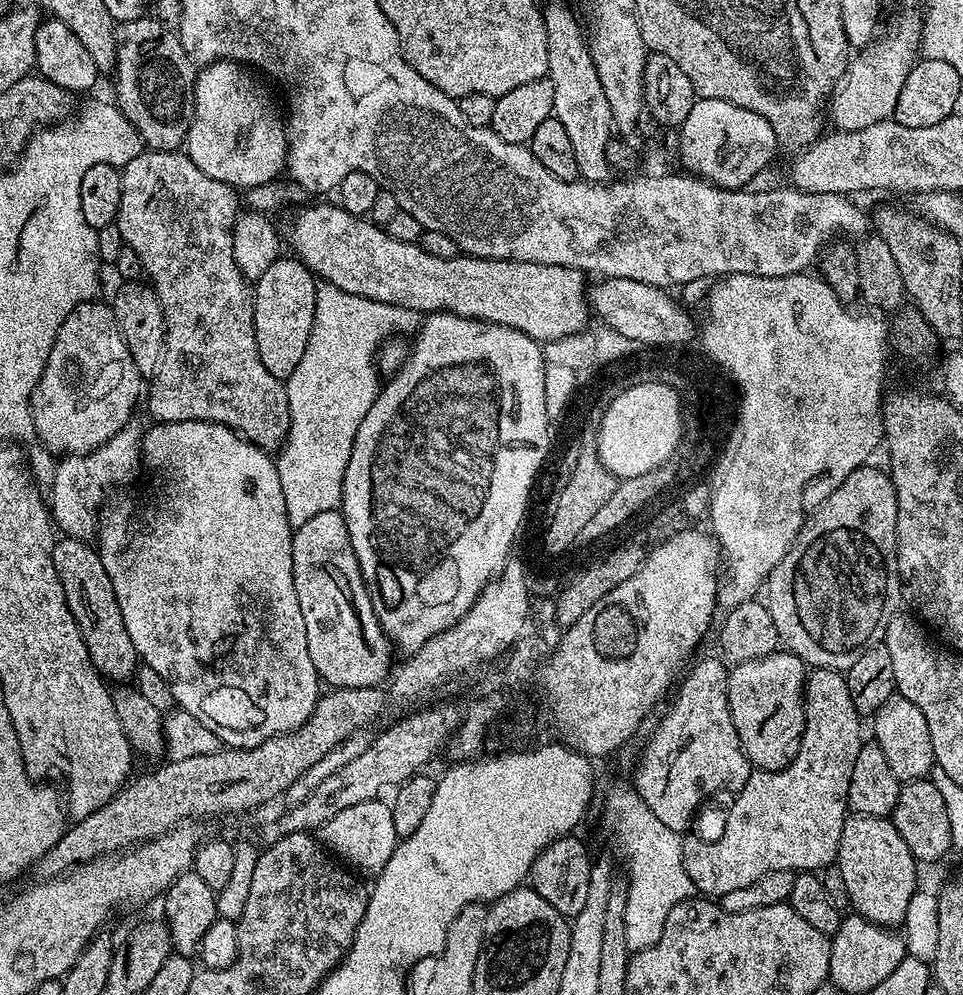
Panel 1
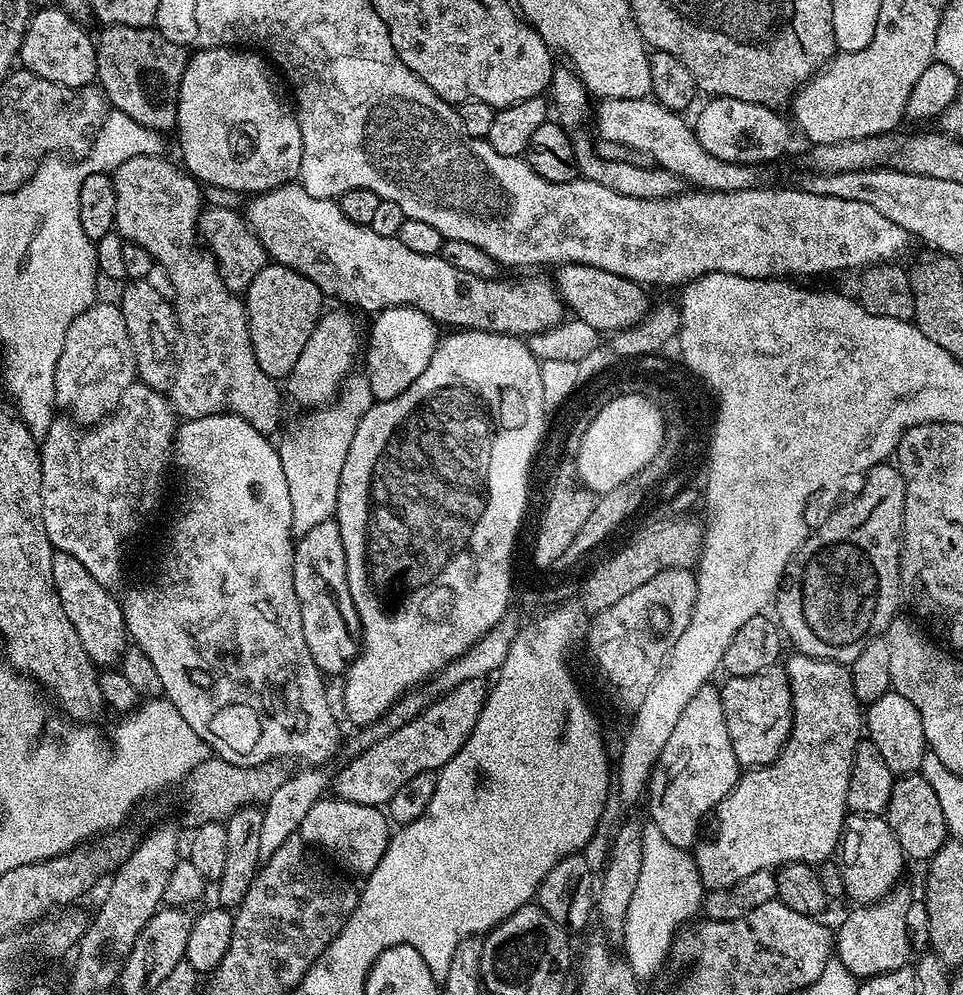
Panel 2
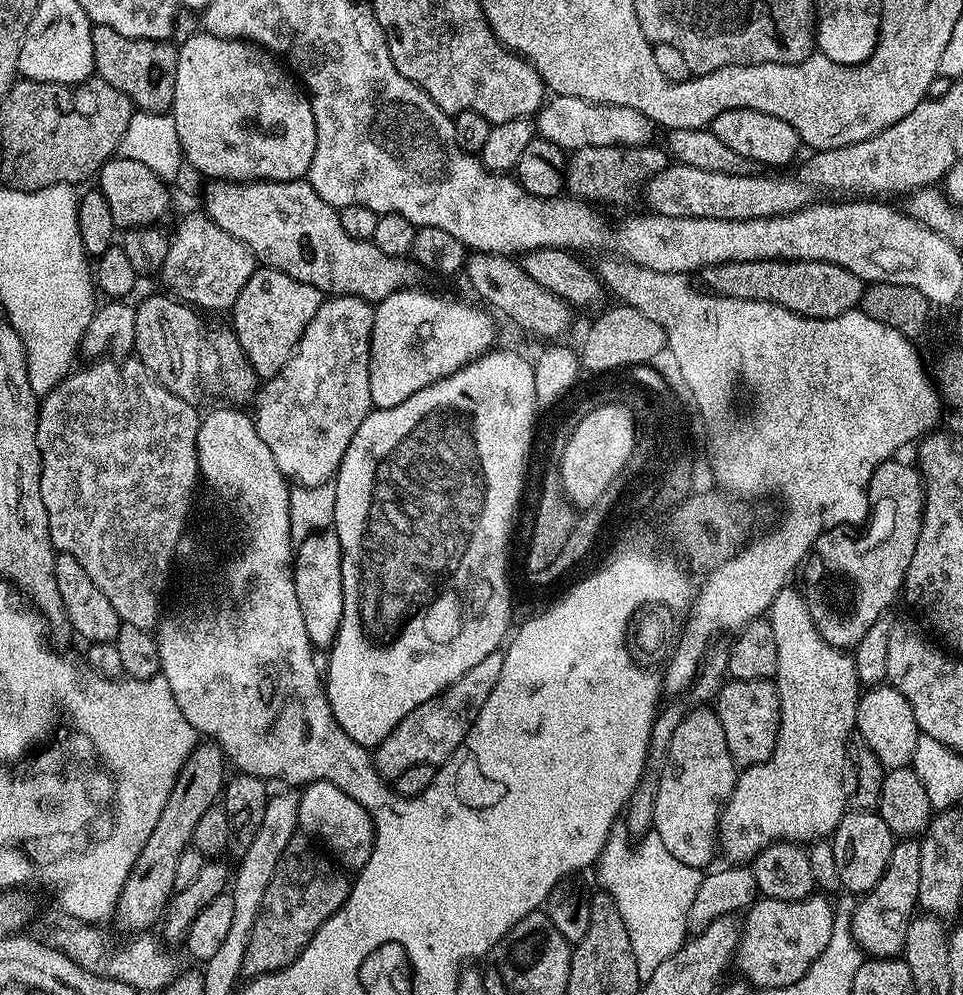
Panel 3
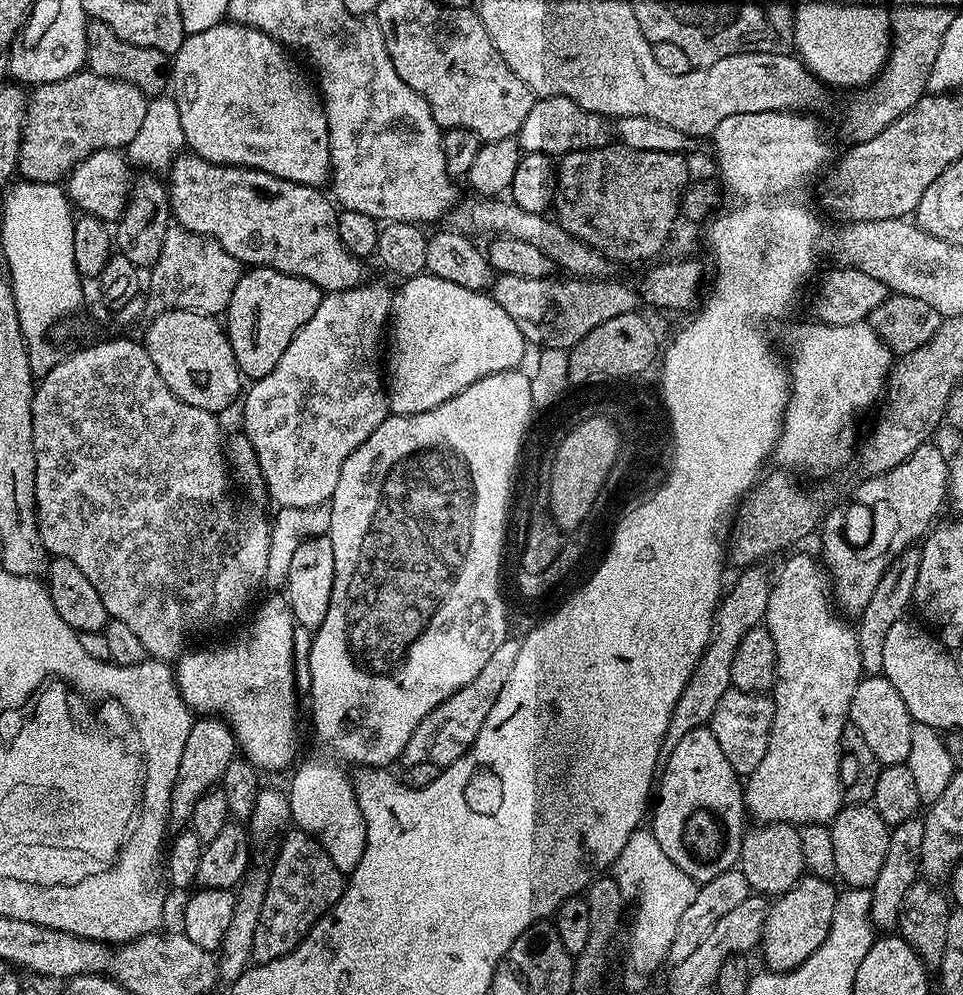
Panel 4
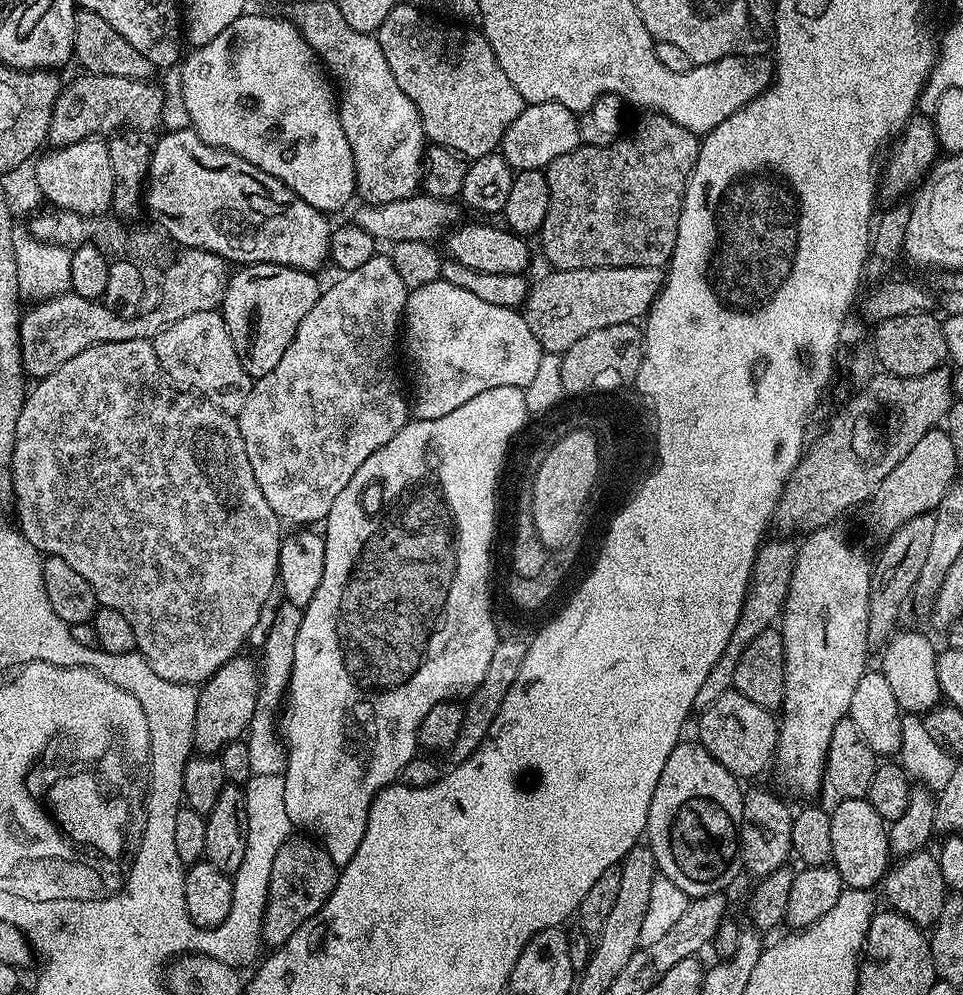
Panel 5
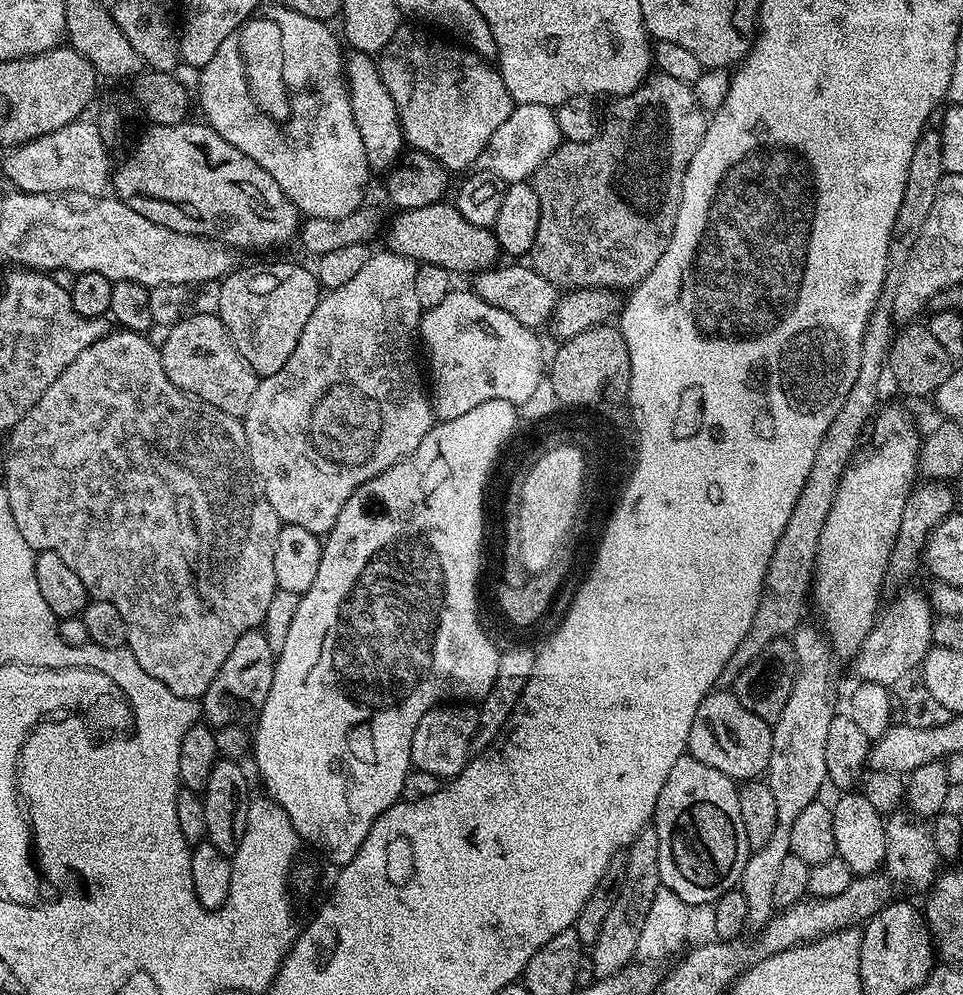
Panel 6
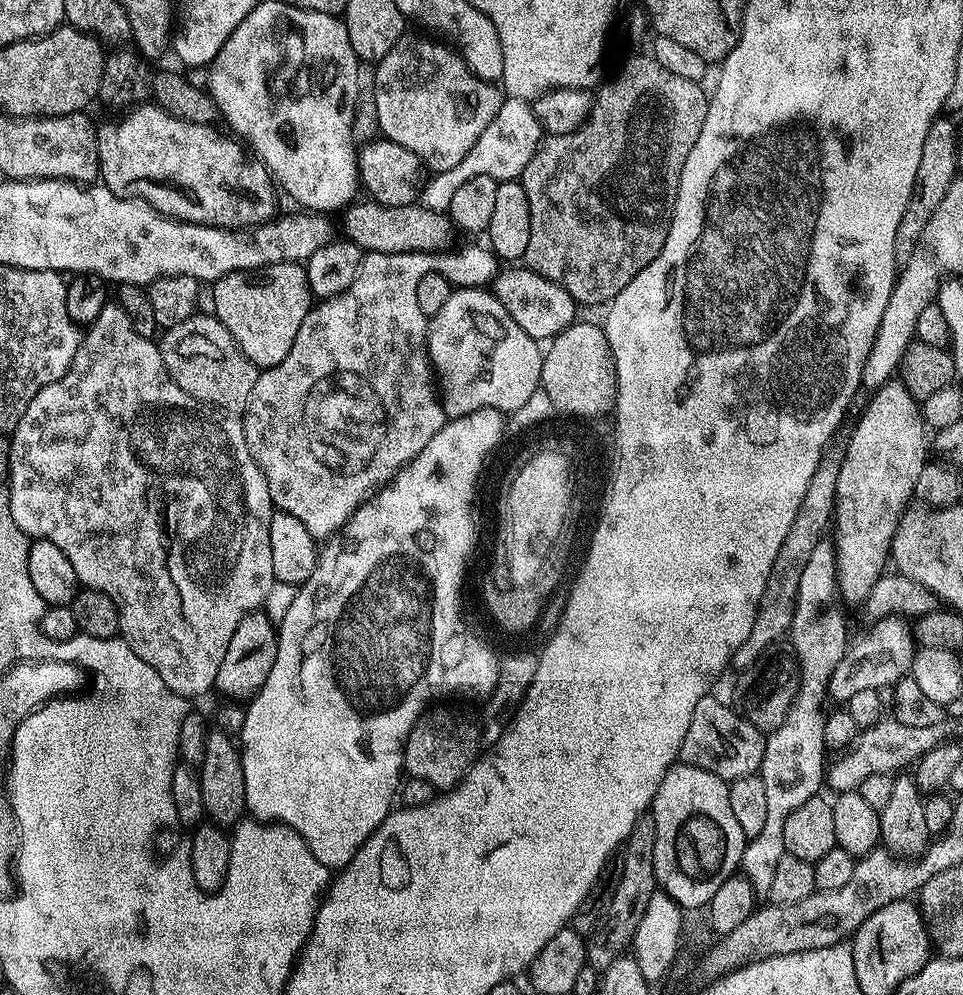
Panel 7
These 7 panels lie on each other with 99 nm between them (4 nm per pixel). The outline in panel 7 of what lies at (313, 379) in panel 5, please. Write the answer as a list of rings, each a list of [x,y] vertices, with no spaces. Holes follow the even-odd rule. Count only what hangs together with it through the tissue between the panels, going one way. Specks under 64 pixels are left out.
[[[464,244],[453,252],[439,250],[437,252],[403,252],[402,254],[367,253],[361,259],[360,269],[354,282],[345,292],[330,300],[321,300],[306,314],[302,327],[298,329],[298,338],[294,338],[294,346],[290,346],[290,354],[278,362],[278,366],[265,368],[257,375],[254,390],[250,390],[248,405],[242,413],[242,423],[246,434],[246,446],[250,446],[250,454],[254,462],[262,470],[266,478],[266,486],[270,490],[273,505],[286,514],[294,514],[306,530],[317,538],[331,538],[343,529],[348,520],[365,501],[372,499],[385,484],[389,484],[394,477],[406,467],[446,423],[444,405],[438,395],[438,384],[434,379],[432,360],[428,357],[428,321],[429,317],[418,310],[418,282],[426,278],[426,274],[437,272],[442,274],[456,288],[484,288],[495,281],[501,271],[501,261],[491,248],[480,244]]]

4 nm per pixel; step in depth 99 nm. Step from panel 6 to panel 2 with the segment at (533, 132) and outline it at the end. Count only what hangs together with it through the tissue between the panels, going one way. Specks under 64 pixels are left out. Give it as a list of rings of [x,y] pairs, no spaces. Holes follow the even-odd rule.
[[[644,97],[642,99],[610,99],[606,98],[603,99],[599,104],[601,104],[596,112],[594,112],[594,120],[596,116],[596,126],[598,128],[597,135],[606,141],[612,141],[612,142],[622,142],[623,145],[628,145],[632,149],[638,149],[642,150],[644,153],[646,153],[649,156],[649,159],[653,160],[653,163],[655,165],[658,165],[659,167],[662,167],[664,169],[670,170],[671,173],[674,173],[676,176],[680,177],[683,181],[688,181],[694,183],[691,185],[694,185],[695,187],[701,188],[703,191],[712,191],[712,192],[741,192],[741,190],[750,190],[754,189],[756,187],[759,187],[759,184],[761,183],[761,180],[757,174],[759,172],[753,165],[748,164],[740,164],[740,163],[728,163],[725,160],[718,159],[714,155],[710,154],[709,151],[706,151],[706,149],[702,146],[700,142],[697,140],[697,136],[695,133],[695,129],[688,123],[686,124],[684,118],[679,113],[672,112],[668,108],[661,106],[661,104],[657,103],[655,99]]]

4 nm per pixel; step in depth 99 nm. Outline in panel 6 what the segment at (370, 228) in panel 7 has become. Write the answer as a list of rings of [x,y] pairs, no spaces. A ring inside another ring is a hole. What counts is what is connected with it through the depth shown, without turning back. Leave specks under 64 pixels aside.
[[[452,202],[403,209],[389,224],[387,221],[383,236],[388,243],[385,244],[387,251],[398,252],[401,256],[408,256],[420,264],[442,266],[453,274],[476,274],[481,270],[487,270],[502,256],[495,231],[492,228],[474,226],[474,222],[466,222],[466,218],[462,218],[462,214]]]

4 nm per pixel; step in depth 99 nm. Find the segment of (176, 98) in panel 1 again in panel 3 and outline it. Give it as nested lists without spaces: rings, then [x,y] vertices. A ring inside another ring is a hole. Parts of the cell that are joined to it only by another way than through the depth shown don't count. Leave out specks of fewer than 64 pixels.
[[[95,25],[92,30],[95,75],[106,81],[114,90],[126,94],[142,112],[168,112],[174,102],[177,49],[162,40],[135,40],[126,38],[110,26]]]

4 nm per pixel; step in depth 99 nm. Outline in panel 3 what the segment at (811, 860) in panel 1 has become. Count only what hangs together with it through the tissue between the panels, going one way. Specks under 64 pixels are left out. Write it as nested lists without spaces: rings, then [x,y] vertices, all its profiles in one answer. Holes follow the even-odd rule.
[[[792,586],[784,587],[772,600],[772,607],[767,613],[766,619],[772,625],[774,630],[774,643],[778,645],[778,670],[774,677],[774,683],[778,690],[778,698],[780,699],[780,729],[778,730],[778,738],[774,746],[774,754],[770,754],[770,758],[761,764],[755,764],[749,768],[743,769],[736,777],[736,785],[732,791],[732,797],[729,798],[724,806],[723,812],[720,814],[720,822],[718,825],[718,848],[721,853],[725,852],[732,862],[751,862],[751,860],[767,848],[769,844],[777,842],[815,842],[831,837],[840,820],[844,817],[846,811],[846,797],[844,795],[844,765],[848,762],[848,738],[856,732],[856,707],[862,695],[862,685],[856,676],[856,667],[852,661],[851,655],[847,651],[833,648],[831,644],[826,643],[822,638],[822,634],[818,634],[818,630],[812,621],[812,615],[808,612],[808,602],[803,595],[800,596],[792,589]]]

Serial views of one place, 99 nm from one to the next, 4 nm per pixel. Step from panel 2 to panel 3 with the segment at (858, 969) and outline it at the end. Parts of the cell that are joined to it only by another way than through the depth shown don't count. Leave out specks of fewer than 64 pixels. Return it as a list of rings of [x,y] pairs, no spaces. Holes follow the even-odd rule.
[[[900,838],[893,843],[890,850],[890,862],[886,862],[886,870],[882,878],[868,892],[852,912],[852,936],[861,952],[872,958],[896,958],[903,953],[906,942],[908,922],[917,911],[918,869],[922,862],[920,840],[916,838]]]

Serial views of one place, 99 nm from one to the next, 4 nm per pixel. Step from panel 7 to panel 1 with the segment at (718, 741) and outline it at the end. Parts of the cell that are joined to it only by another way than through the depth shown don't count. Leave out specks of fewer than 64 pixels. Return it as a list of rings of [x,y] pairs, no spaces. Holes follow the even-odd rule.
[[[787,650],[771,652],[766,658],[735,665],[728,674],[728,701],[738,730],[740,745],[753,769],[761,772],[780,772],[791,768],[802,752],[802,737],[806,732],[806,665]]]

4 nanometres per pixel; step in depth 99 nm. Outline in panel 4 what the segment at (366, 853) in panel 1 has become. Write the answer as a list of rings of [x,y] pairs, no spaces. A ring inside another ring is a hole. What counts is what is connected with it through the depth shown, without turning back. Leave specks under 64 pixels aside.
[[[308,760],[292,776],[292,785],[286,788],[290,820],[301,832],[308,832],[330,854],[334,866],[351,874],[364,857],[366,822],[358,806],[349,773],[343,772],[328,760]]]

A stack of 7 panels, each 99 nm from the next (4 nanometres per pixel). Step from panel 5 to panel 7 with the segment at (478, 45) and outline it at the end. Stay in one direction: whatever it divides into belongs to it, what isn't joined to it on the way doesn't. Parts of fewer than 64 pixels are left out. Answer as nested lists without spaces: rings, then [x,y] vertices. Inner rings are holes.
[[[405,34],[400,37],[394,50],[390,50],[390,54],[375,65],[376,120],[387,139],[398,142],[398,146],[406,146],[406,150],[417,156],[427,171],[429,168],[429,173],[435,174],[448,171],[462,162],[486,126],[494,121],[502,101],[502,92],[495,83],[478,78],[475,72],[470,71],[459,52],[443,42],[427,39]]]

